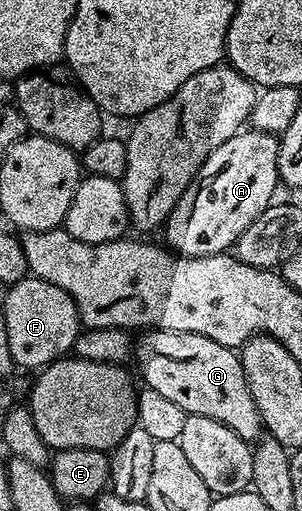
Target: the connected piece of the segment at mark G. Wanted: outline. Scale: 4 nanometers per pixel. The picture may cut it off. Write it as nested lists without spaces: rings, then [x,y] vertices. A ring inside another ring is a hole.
[[[149,329],[139,337],[134,345],[134,361],[136,357],[147,388],[178,403],[186,414],[209,417],[230,427],[243,441],[252,443],[261,436],[258,407],[254,407],[254,395],[250,395],[246,371],[242,371],[240,355],[235,348],[214,343],[214,339],[206,339],[206,335],[186,331]]]

